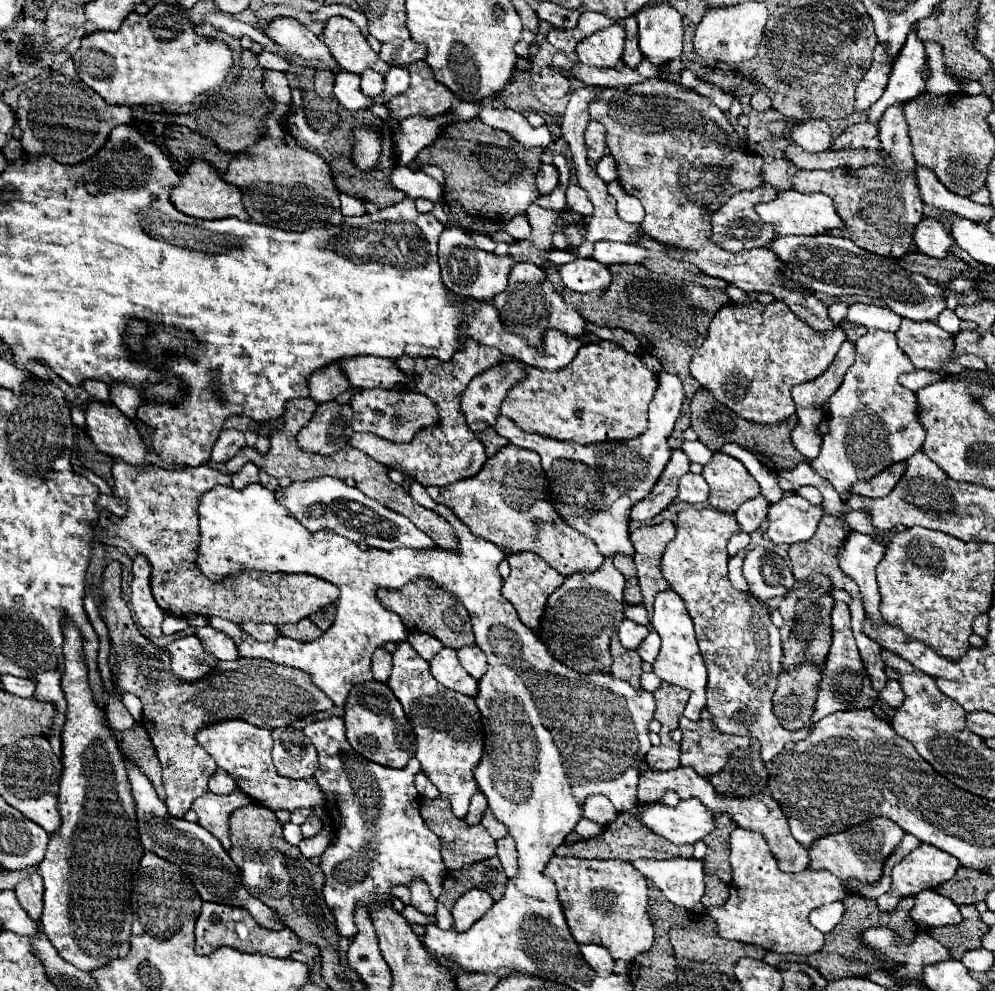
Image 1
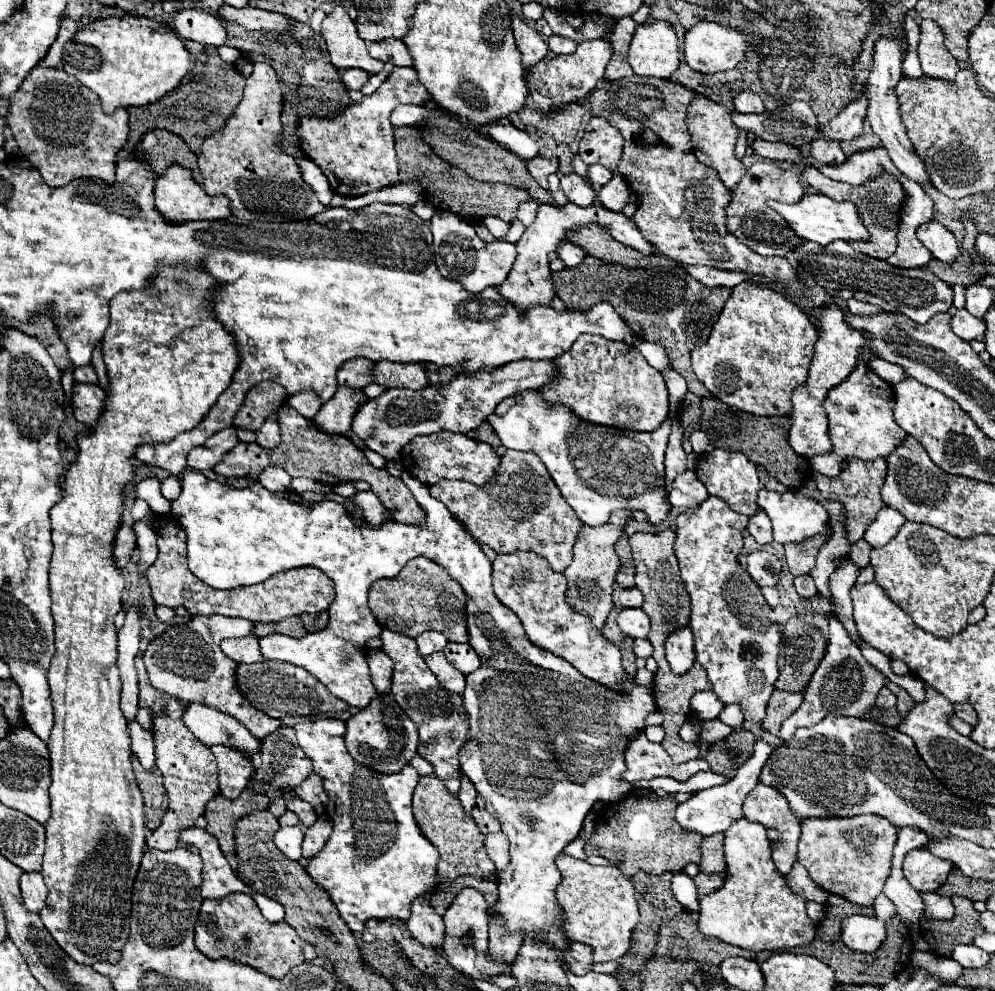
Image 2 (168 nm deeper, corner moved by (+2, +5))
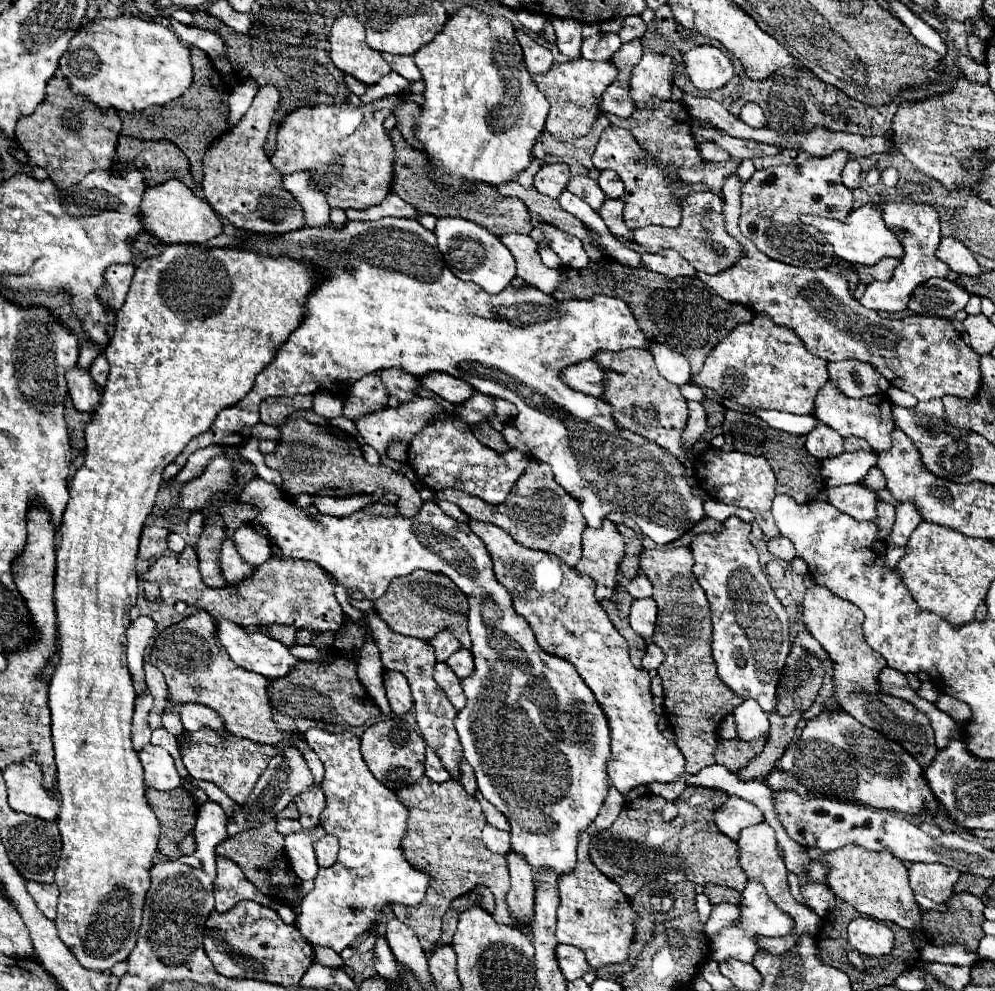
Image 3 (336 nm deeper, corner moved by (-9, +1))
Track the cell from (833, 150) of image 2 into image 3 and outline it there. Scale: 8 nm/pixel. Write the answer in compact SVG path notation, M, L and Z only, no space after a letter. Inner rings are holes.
M850 158L842 170L842 182L848 188L858 188L860 186L860 164L856 162L856 158Z

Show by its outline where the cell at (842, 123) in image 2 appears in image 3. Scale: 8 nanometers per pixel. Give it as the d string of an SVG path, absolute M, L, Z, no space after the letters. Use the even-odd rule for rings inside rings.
M844 148L822 158L808 158L800 166L772 166L762 168L752 174L752 178L742 186L742 214L740 232L750 238L760 252L784 264L808 266L808 268L828 268L836 260L832 246L824 242L824 236L800 222L800 216L813 215L824 218L846 218L852 210L854 196L842 184L840 172L848 162L848 152Z

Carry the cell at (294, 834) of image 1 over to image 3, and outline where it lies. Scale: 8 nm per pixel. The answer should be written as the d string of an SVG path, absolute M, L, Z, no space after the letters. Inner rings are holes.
M296 832L296 834L288 834L286 836L286 856L292 864L292 870L296 872L296 876L300 880L310 880L316 876L318 864L316 864L316 856L314 856L314 848L312 848L312 836L308 832Z

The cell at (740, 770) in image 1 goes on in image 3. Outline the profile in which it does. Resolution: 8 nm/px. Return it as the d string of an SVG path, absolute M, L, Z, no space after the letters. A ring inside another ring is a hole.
M758 738L754 742L744 742L744 740L718 740L718 748L716 748L716 762L726 766L730 772L736 774L736 770L742 770L752 758L756 758L760 754L760 750L764 748L766 738Z

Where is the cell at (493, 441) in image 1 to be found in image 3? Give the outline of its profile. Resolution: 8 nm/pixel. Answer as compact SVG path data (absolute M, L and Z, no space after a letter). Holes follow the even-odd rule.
M486 422L480 424L480 426L474 426L472 432L474 432L474 436L476 436L484 446L488 446L488 448L492 448L492 450L496 450L496 452L508 452L508 450L510 450L510 446L506 444L504 436L502 436L498 430L494 430L490 424L486 424Z

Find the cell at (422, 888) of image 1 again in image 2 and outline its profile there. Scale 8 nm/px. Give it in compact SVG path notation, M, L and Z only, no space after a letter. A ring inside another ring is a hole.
M419 896L413 900L413 910L411 918L407 920L407 928L413 934L413 938L421 942L425 948L441 948L441 938L445 936L443 918L433 912L431 904L425 902L425 898Z

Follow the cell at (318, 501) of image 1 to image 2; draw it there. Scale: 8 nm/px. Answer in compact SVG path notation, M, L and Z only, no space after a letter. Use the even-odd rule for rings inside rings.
M369 490L369 492L357 492L357 496L349 498L357 508L361 508L363 512L363 522L371 524L371 526L379 526L385 520L391 520L389 512L383 508L383 504L379 502L379 498Z

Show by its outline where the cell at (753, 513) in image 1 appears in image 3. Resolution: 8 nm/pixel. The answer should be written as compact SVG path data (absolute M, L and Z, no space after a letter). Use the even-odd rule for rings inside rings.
M782 536L768 538L768 540L766 540L766 546L768 546L768 550L770 550L776 558L780 558L780 560L790 562L790 560L794 558L794 546L792 546L792 542L788 542L788 540L782 538Z

